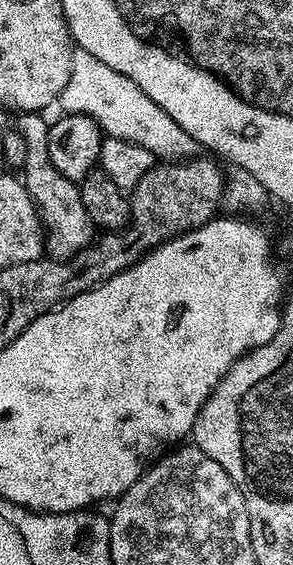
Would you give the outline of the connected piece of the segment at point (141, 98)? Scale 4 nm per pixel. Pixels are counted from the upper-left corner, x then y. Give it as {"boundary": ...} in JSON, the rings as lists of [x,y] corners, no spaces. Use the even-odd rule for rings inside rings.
{"boundary":[[[76,49],[72,54],[72,70],[70,79],[66,79],[66,87],[62,87],[58,98],[65,114],[82,113],[85,117],[93,117],[96,124],[109,137],[126,139],[132,143],[138,143],[150,151],[153,158],[169,161],[183,161],[191,158],[197,152],[198,146],[138,83],[126,79],[114,67],[106,67],[102,59],[94,59],[86,51]]]}

